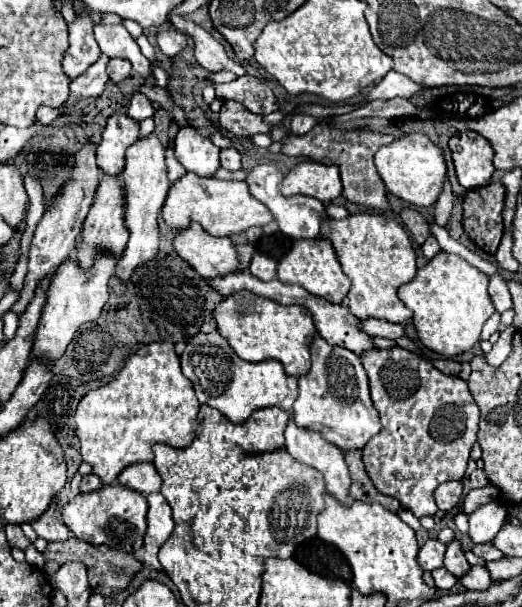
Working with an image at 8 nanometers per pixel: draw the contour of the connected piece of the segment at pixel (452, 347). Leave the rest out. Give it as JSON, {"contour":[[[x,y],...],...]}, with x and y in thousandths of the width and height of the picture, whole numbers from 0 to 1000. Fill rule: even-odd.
{"contour":[[[843,414],[808,443],[801,443],[785,466],[774,466],[762,476],[762,489],[782,509],[789,509],[789,529],[805,562],[843,585],[870,588],[897,578],[920,558],[923,535],[950,512],[935,470],[939,456],[931,450],[904,440],[874,417]]]}

